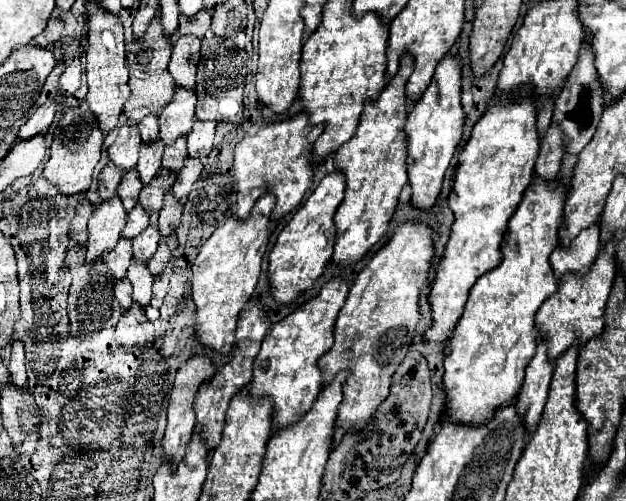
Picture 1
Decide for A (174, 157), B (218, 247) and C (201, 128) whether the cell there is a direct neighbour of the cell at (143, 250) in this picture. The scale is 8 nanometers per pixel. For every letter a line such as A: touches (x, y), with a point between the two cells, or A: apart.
A: apart
B: apart
C: apart

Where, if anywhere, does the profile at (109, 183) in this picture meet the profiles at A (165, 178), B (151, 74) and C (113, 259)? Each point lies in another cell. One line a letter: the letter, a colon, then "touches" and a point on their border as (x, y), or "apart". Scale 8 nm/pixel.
A: apart
B: apart
C: apart

